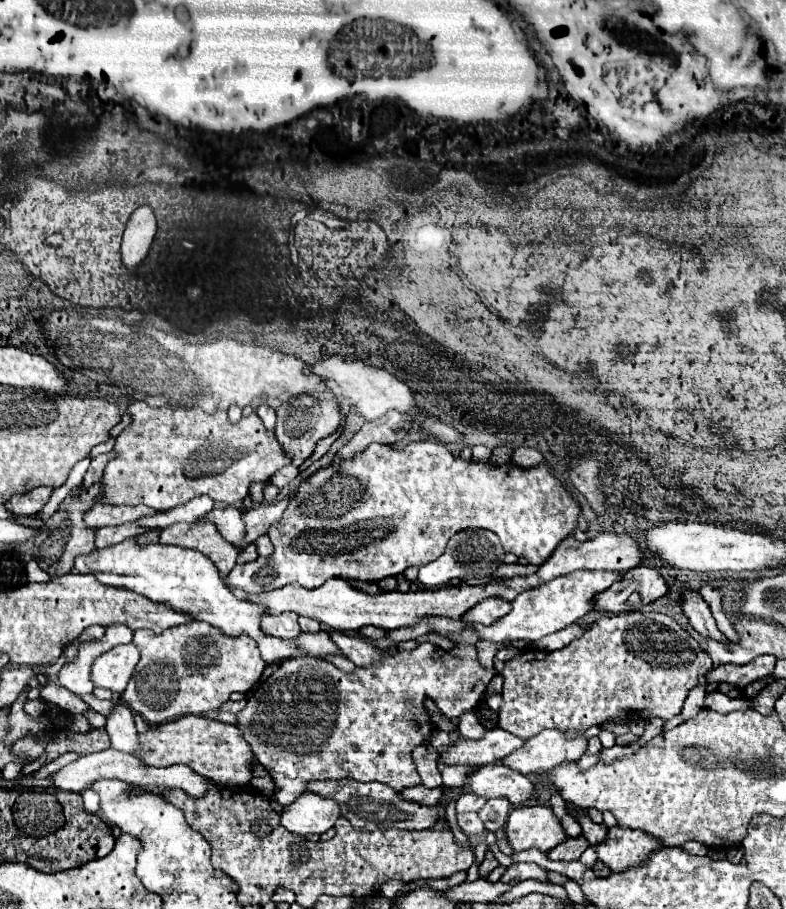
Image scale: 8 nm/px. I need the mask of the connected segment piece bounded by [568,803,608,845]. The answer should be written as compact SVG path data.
M568 803L568 809L574 811L574 817L578 819L578 823L582 825L582 835L590 841L590 845L598 845L606 839L606 831L608 827L606 825L596 825L590 817L588 817L588 811L574 805L574 803Z

